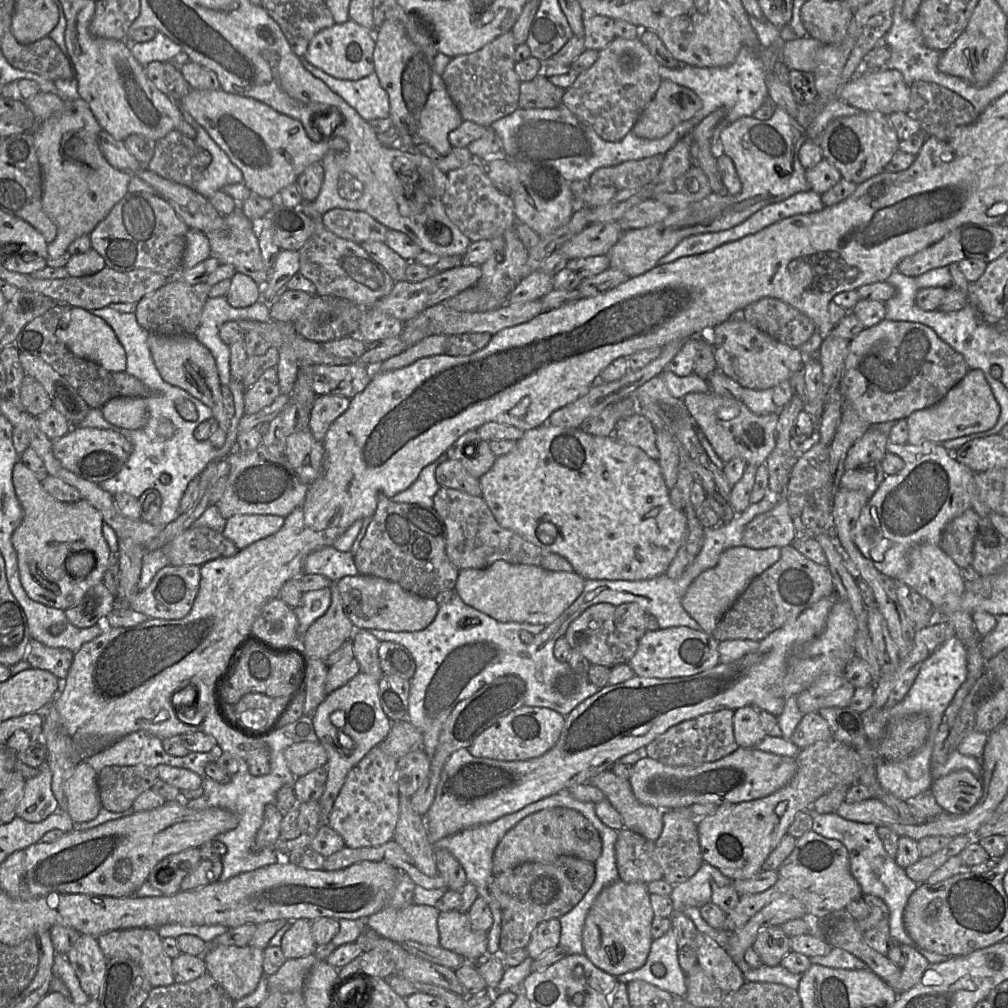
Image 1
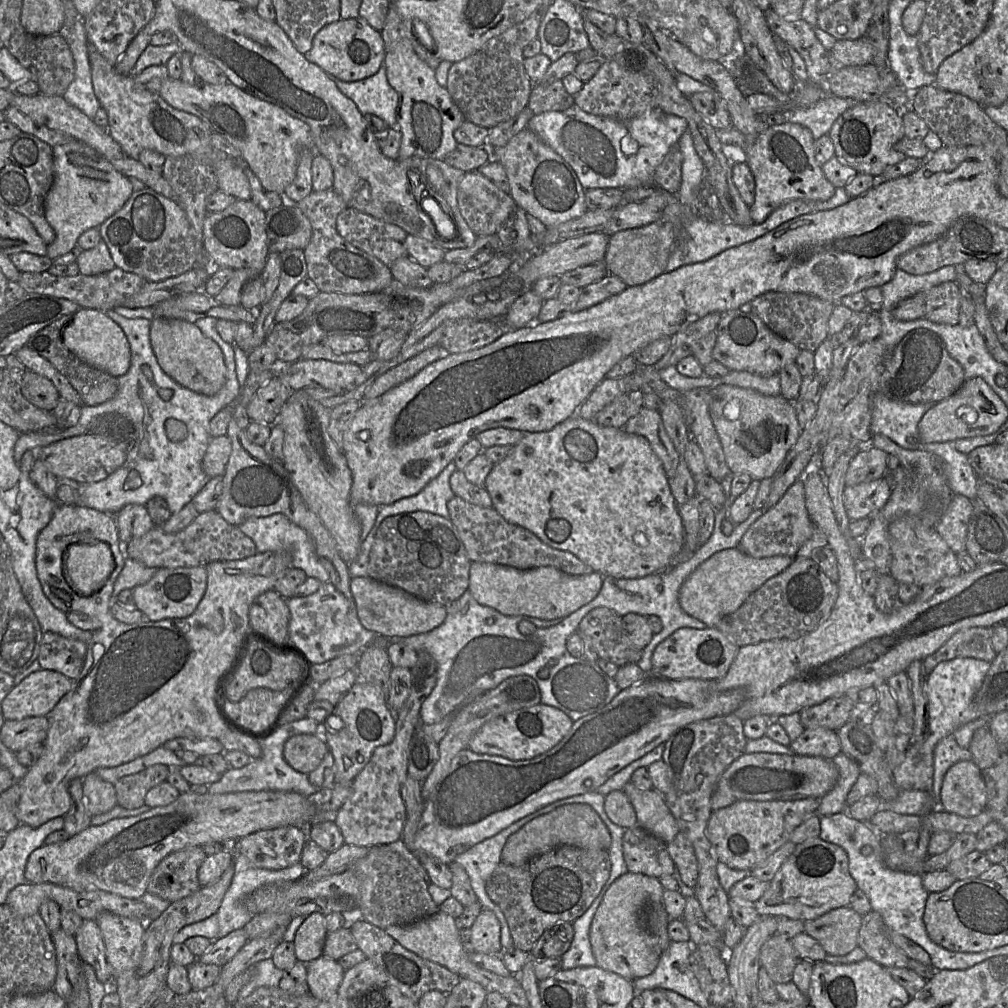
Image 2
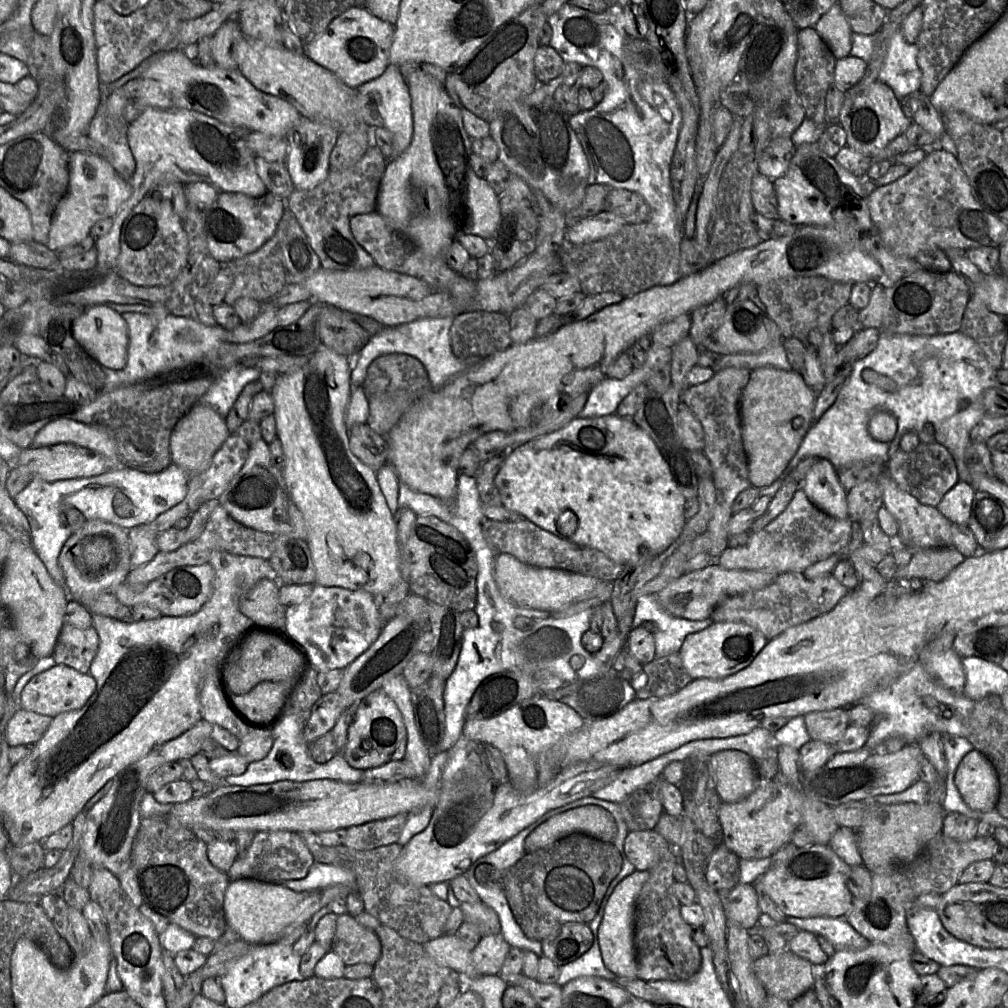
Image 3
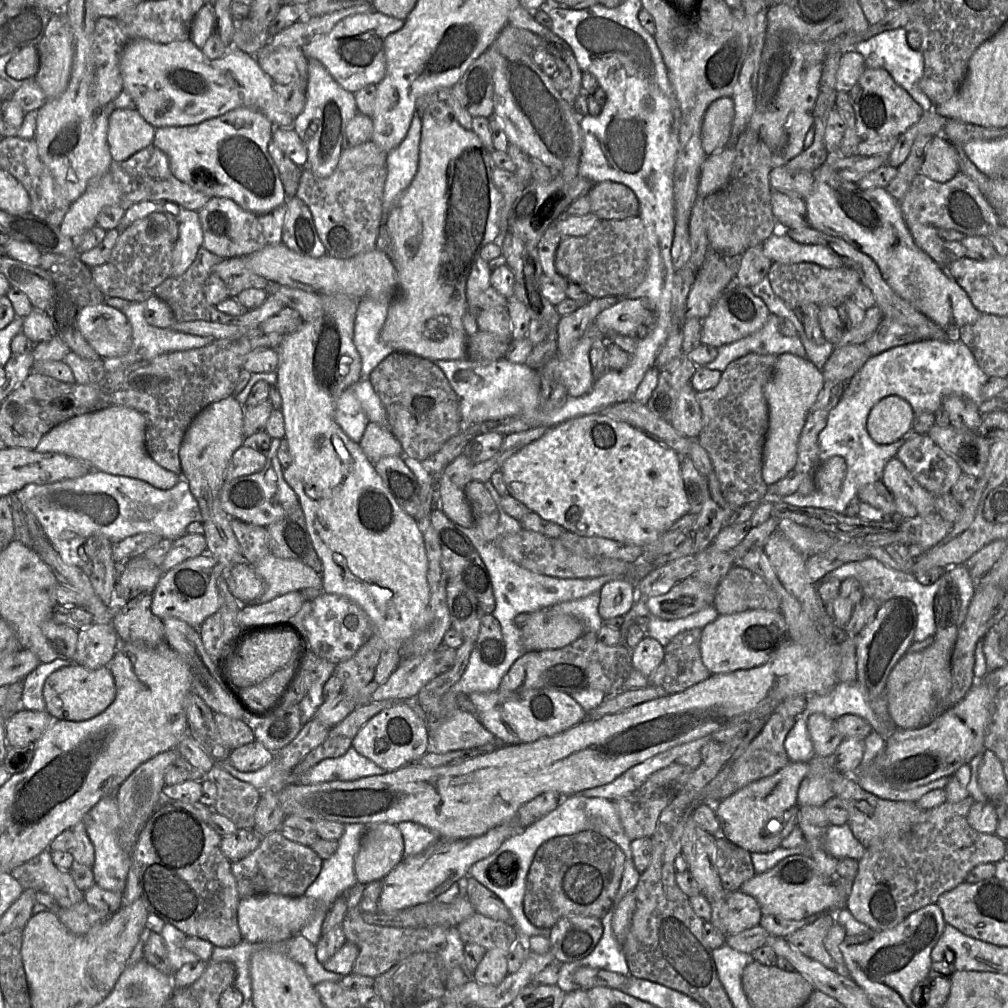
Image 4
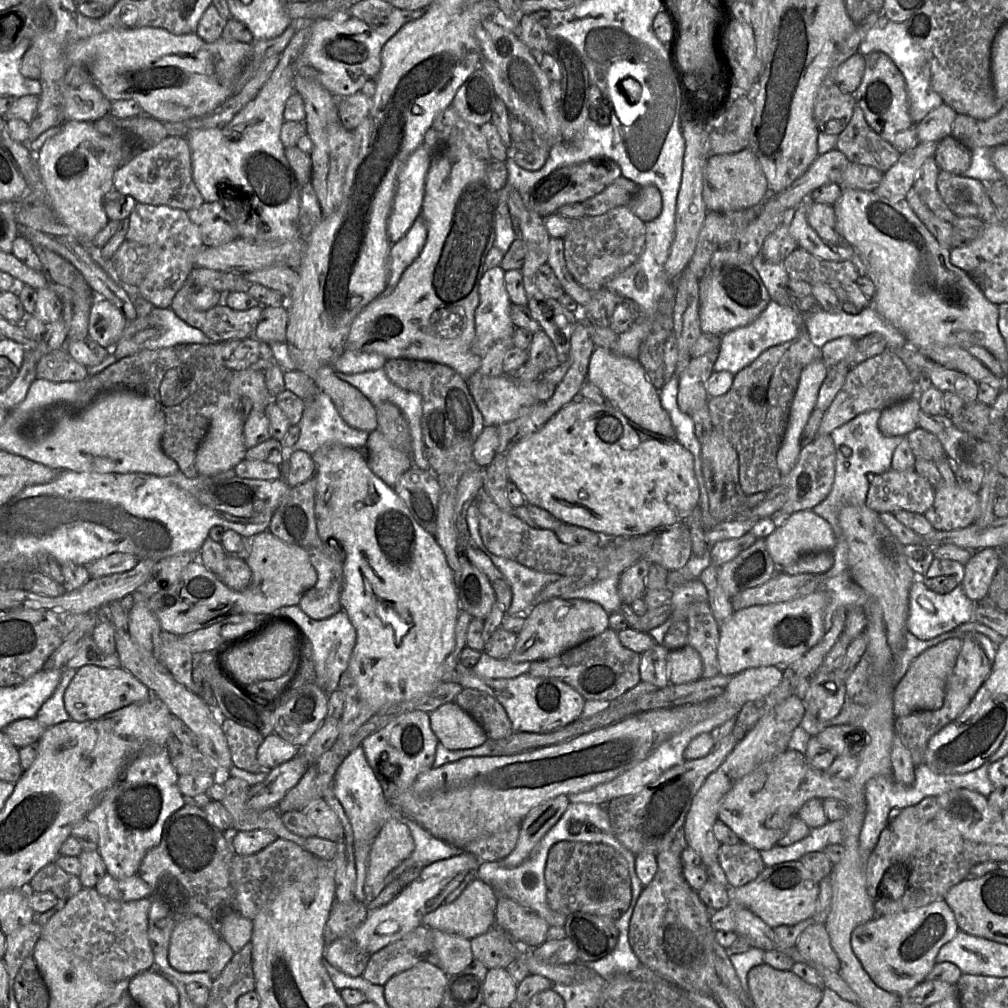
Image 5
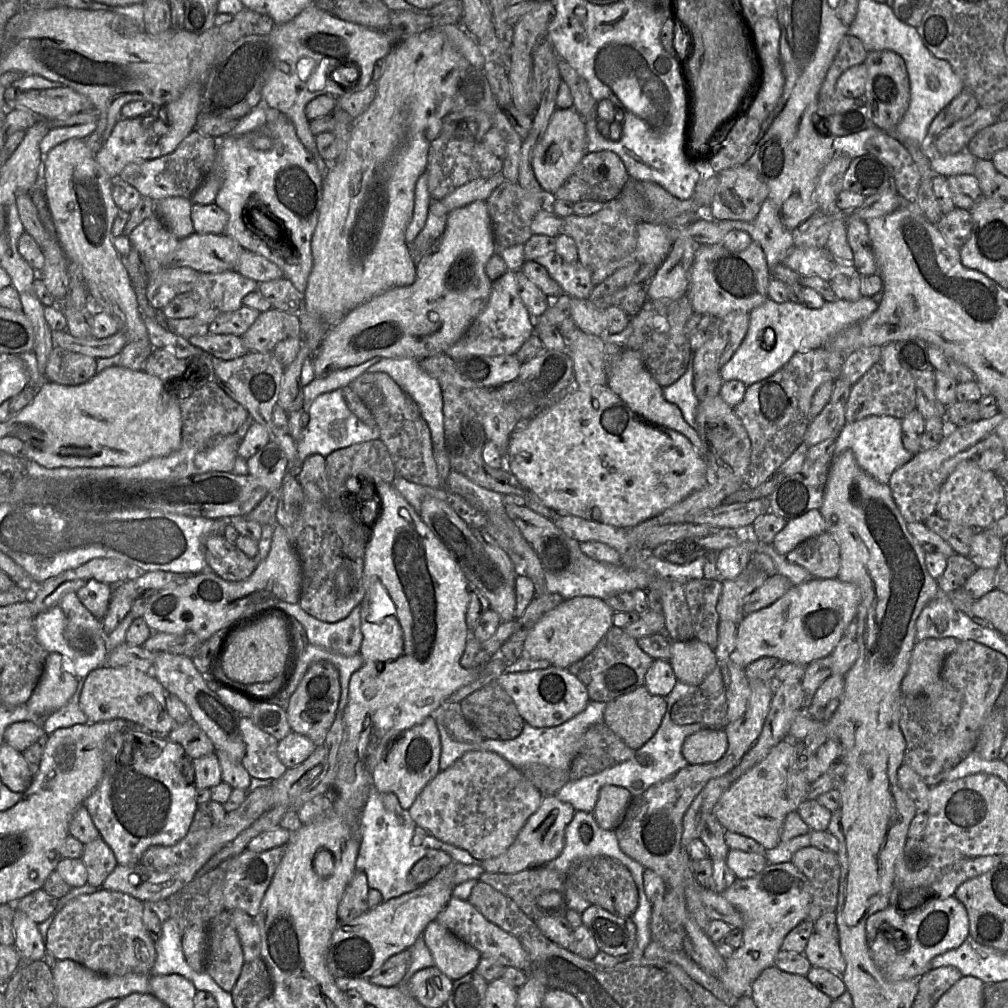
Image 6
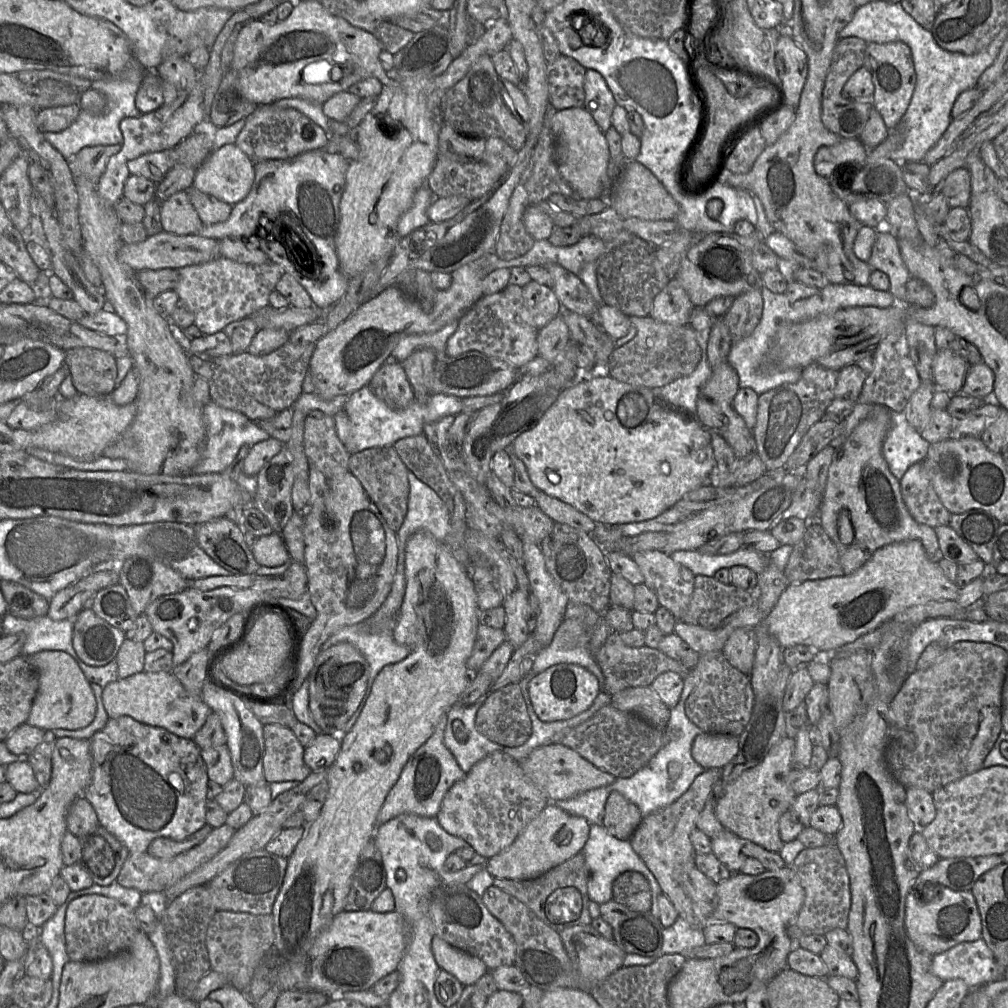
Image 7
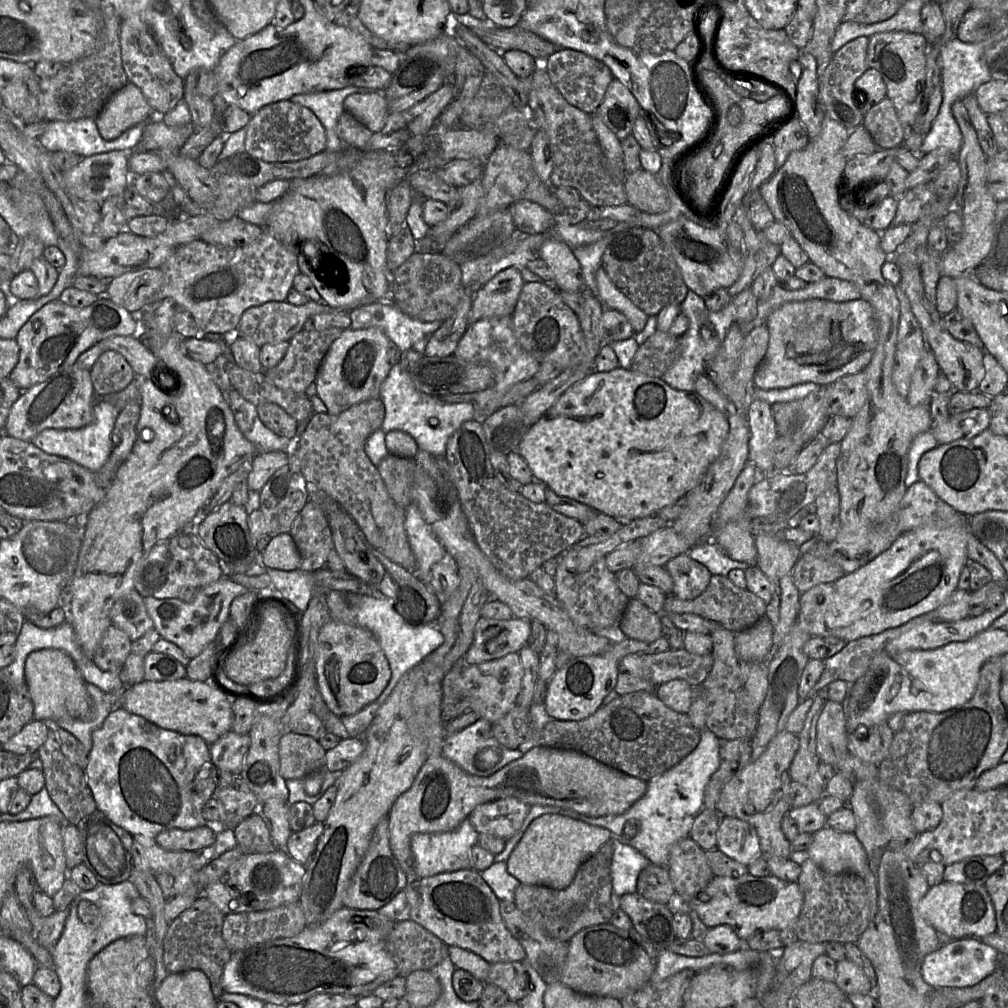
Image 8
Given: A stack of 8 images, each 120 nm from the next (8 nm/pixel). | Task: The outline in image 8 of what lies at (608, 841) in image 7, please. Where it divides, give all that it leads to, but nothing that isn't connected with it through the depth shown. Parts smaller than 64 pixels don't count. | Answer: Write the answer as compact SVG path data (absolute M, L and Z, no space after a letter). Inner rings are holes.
M613 837L612 842L614 847L611 862L613 895L623 896L634 893L640 872L652 863L629 845L624 837Z

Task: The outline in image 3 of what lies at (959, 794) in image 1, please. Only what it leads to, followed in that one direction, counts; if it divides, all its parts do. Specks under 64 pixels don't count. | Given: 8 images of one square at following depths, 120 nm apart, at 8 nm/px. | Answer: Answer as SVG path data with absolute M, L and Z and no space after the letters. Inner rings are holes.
M973 749L959 763L954 782L964 802L981 812L993 810L999 798L999 779L990 760Z

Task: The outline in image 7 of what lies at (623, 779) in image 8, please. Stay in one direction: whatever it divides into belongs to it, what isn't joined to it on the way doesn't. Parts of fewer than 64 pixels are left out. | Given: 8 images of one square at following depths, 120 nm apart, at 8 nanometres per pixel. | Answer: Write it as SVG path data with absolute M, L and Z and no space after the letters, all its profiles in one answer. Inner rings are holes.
M447 713L441 715L432 735L407 761L378 814L376 828L402 814L434 818L439 812L442 800L448 790L465 777L466 773L461 769L444 742ZM561 744L538 747L518 763L525 774L548 796L549 802L567 800L589 790L607 787L616 780L615 776L596 768L577 752Z

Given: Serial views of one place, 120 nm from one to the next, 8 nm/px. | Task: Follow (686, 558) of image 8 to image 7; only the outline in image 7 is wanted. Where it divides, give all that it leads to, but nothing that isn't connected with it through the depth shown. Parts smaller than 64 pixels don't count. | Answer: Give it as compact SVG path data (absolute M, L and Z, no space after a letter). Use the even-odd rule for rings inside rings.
M646 550L630 556L638 565L644 583L677 621L682 620L690 603L695 574L661 550Z

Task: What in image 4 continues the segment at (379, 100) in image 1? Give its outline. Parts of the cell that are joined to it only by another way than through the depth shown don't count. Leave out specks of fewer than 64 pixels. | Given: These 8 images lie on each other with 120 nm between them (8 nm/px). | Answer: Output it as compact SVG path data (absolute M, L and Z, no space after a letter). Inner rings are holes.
M420 114L412 118L407 135L387 154L387 172L383 194L384 220L401 194L411 184L419 163L422 123Z

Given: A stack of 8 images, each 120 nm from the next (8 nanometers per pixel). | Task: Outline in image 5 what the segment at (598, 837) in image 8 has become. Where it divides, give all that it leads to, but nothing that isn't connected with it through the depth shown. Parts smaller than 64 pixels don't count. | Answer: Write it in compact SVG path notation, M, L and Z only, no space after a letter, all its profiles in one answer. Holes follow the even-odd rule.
M558 795L532 809L519 824L520 833L515 849L501 863L506 867L516 867L528 859L569 804L567 795Z

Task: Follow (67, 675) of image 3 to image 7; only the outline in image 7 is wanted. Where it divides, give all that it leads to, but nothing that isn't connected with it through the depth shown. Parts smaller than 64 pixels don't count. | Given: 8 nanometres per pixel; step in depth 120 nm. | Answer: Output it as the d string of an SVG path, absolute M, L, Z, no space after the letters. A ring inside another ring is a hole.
M142 672L103 687L102 701L109 718L130 716L140 723L161 727L178 737L193 739L212 713L200 694L188 692L171 672Z

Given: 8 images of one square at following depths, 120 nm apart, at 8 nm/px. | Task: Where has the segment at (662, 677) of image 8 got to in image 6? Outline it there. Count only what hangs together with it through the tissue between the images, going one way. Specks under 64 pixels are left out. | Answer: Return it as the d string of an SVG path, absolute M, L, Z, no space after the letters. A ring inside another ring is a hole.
M611 627L597 646L583 659L571 664L567 670L575 675L587 688L590 701L610 701L644 686L645 675L654 659L628 636L623 629Z

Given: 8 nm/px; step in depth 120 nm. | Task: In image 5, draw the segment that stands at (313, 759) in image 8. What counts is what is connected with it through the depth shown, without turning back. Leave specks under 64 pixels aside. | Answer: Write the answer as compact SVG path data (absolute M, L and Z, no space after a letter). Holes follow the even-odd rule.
M225 719L221 728L227 738L233 766L252 773L265 770L257 759L258 749L265 739L263 735L230 719Z

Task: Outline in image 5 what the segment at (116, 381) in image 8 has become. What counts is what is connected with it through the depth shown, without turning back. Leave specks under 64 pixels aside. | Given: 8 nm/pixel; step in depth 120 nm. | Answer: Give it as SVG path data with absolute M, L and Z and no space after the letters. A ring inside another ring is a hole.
M65 349L43 355L37 363L37 378L54 382L82 381L89 376L89 370L78 363Z

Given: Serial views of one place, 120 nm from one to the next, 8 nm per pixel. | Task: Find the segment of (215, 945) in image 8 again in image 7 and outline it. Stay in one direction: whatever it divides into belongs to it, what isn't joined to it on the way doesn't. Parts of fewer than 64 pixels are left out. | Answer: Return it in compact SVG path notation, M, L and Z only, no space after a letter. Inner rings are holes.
M209 885L188 889L171 900L161 917L176 973L176 991L191 997L198 982L211 970L206 947L206 933L217 909L213 903Z

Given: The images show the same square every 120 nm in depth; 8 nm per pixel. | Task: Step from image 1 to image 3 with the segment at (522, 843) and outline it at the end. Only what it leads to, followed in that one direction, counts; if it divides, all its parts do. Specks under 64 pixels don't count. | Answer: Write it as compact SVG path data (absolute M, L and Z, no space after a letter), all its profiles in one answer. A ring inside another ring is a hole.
M600 806L574 808L557 814L537 826L525 839L525 852L548 847L558 839L577 832L613 843L617 835L617 826L613 816Z

